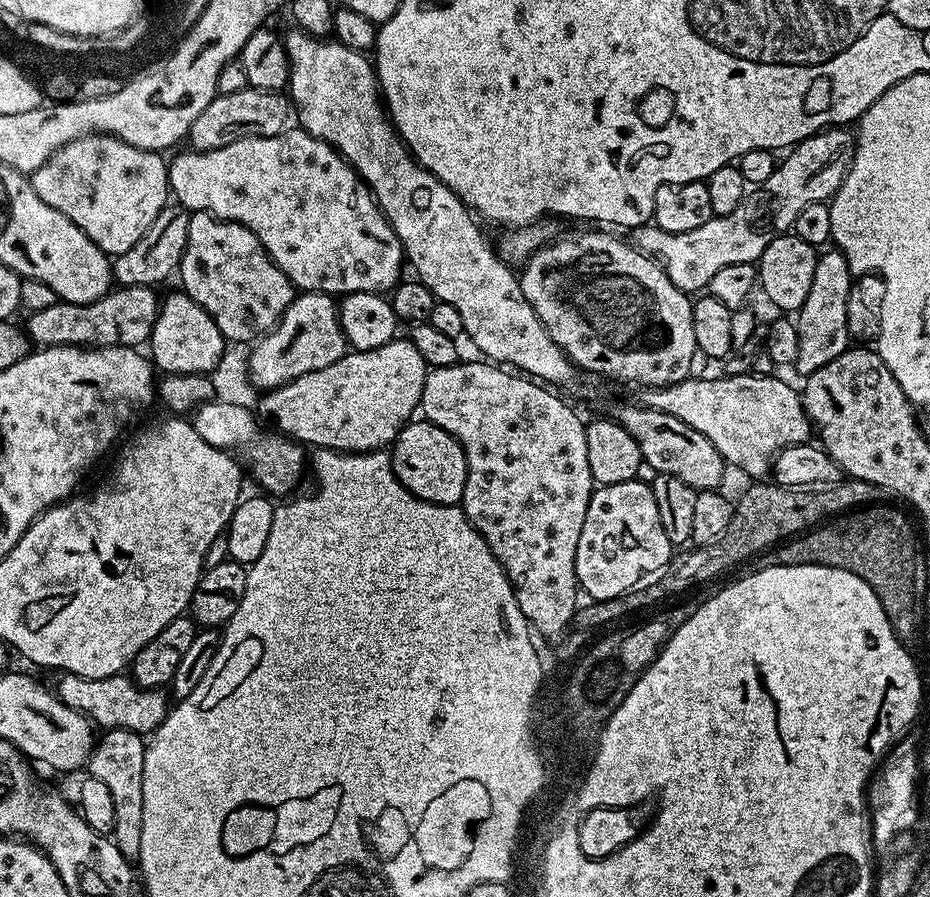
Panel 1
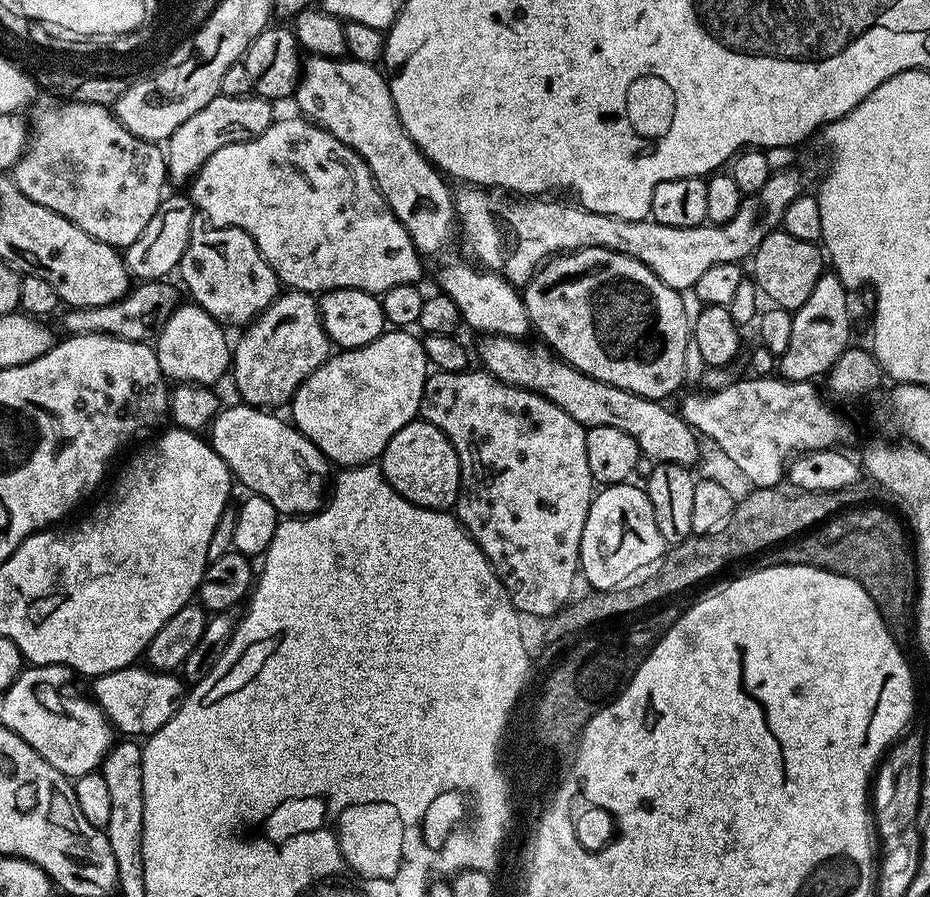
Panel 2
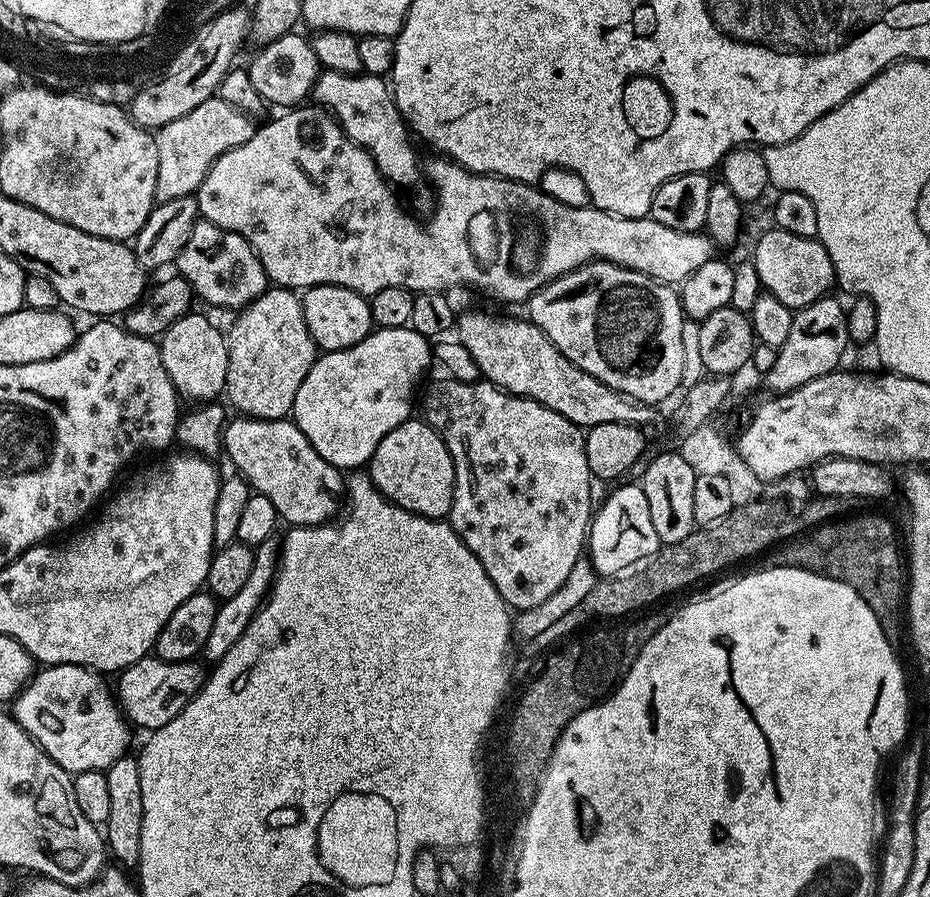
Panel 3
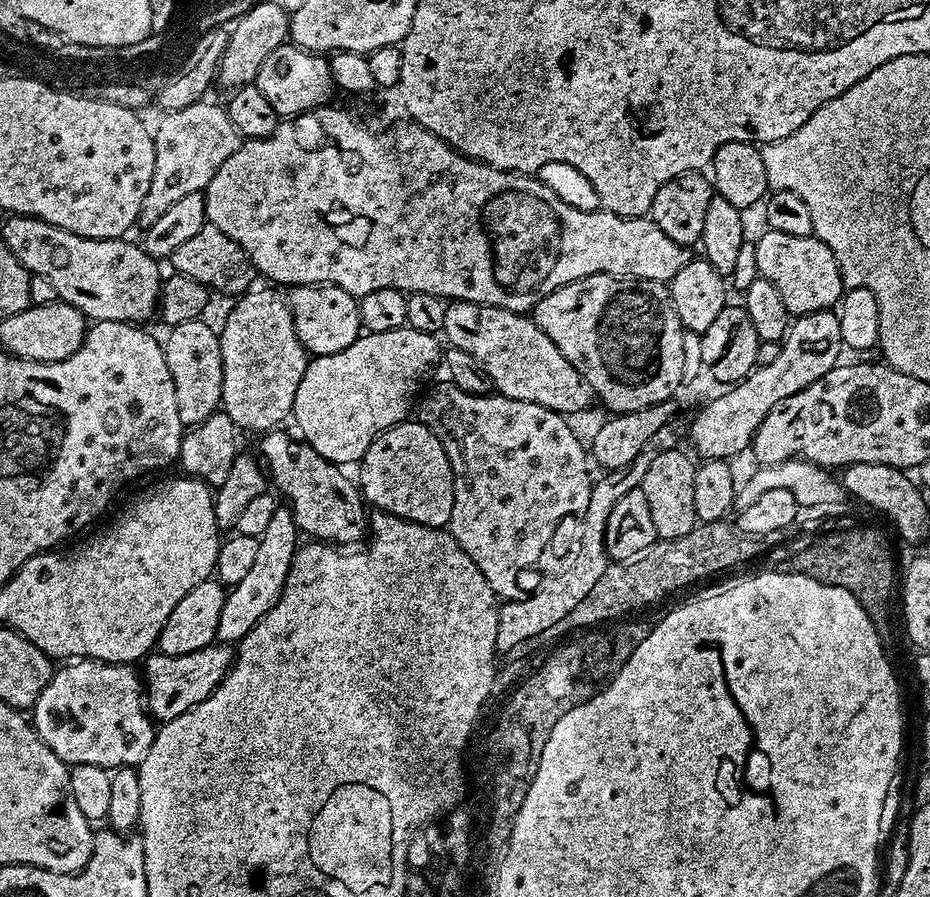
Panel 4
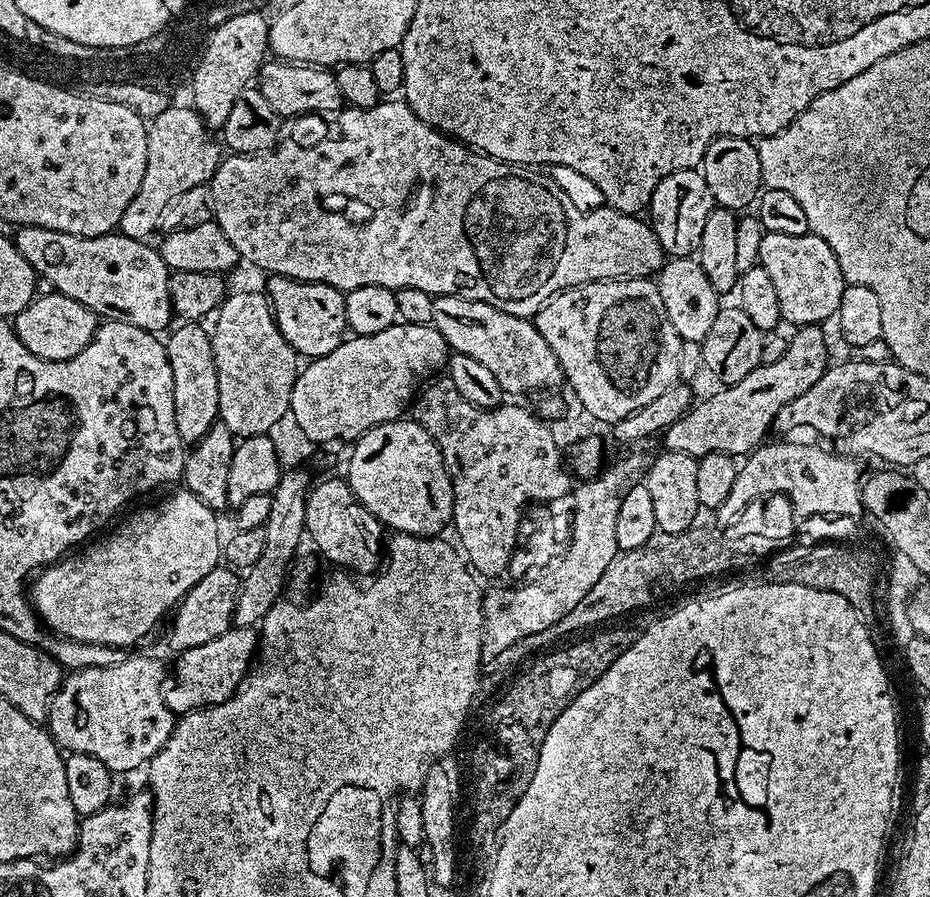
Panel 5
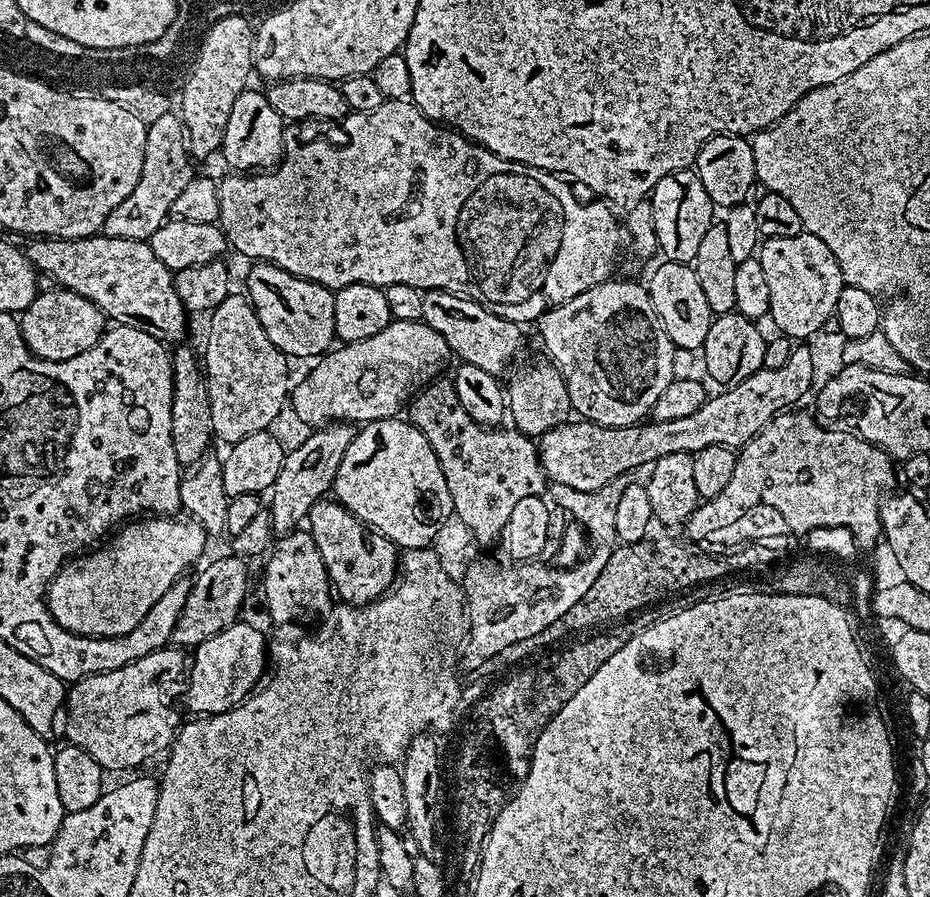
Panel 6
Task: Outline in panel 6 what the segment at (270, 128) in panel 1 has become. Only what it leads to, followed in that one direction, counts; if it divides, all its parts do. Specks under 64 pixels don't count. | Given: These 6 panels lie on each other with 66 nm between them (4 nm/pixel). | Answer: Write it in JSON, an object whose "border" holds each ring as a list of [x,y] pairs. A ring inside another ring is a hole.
{"border":[[[175,111],[162,114],[162,118],[154,118],[154,122],[148,125],[146,154],[142,162],[142,174],[138,178],[138,186],[134,186],[134,190],[130,190],[130,194],[126,194],[126,198],[122,198],[122,202],[112,211],[110,218],[106,218],[102,229],[103,235],[127,240],[151,241],[154,230],[158,230],[158,226],[165,224],[172,216],[172,207],[174,201],[178,199],[178,194],[182,194],[183,188],[192,181],[194,175],[192,164],[194,164],[194,157],[189,151],[189,139],[184,129],[183,119]]]}

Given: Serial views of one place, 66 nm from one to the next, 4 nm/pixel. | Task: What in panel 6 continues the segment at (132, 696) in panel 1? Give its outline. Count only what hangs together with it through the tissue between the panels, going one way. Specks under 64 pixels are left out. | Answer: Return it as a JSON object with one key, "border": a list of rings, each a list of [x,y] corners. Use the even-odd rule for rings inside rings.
{"border":[[[244,623],[226,626],[226,630],[214,634],[214,638],[206,638],[206,642],[202,642],[191,653],[190,667],[186,672],[188,685],[184,688],[184,704],[192,714],[204,718],[222,714],[257,691],[261,683],[259,680],[264,676],[266,640],[264,644],[263,634],[254,625]]]}

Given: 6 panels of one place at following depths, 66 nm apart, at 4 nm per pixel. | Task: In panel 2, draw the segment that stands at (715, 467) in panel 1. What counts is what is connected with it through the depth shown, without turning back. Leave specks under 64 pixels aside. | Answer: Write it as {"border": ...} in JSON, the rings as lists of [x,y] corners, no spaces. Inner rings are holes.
{"border":[[[481,335],[480,360],[483,371],[489,372],[515,388],[525,388],[545,396],[554,406],[566,410],[574,422],[583,424],[585,429],[598,426],[614,426],[622,434],[630,434],[638,442],[641,457],[652,459],[656,464],[682,464],[692,466],[700,456],[700,444],[696,429],[691,428],[679,411],[672,412],[667,403],[658,400],[647,400],[630,390],[598,382],[582,374],[574,366],[553,354],[547,347],[535,348],[524,338],[514,336]]]}

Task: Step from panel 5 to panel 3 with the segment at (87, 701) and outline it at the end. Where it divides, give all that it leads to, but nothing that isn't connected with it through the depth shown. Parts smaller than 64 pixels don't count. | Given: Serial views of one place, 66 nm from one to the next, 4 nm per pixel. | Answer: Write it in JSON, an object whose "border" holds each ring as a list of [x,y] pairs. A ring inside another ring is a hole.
{"border":[[[77,664],[44,666],[25,684],[10,711],[51,760],[70,774],[106,770],[129,751],[132,736],[120,705],[103,675]]]}

